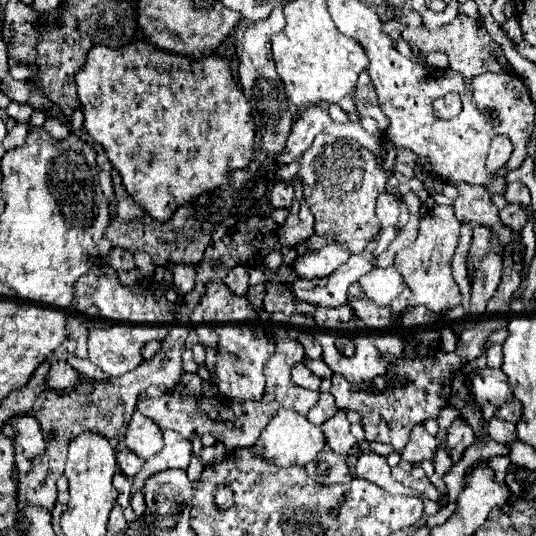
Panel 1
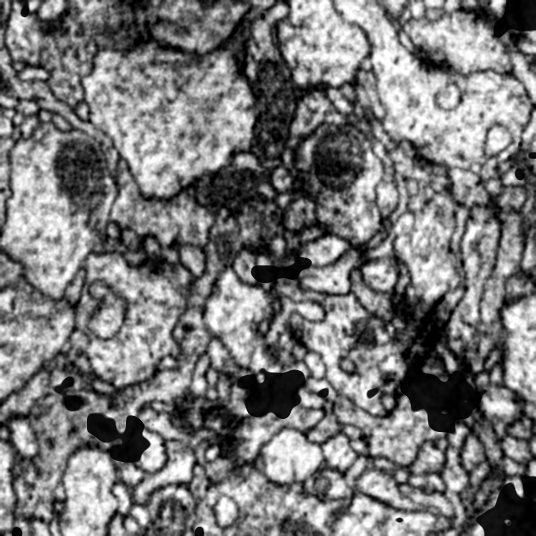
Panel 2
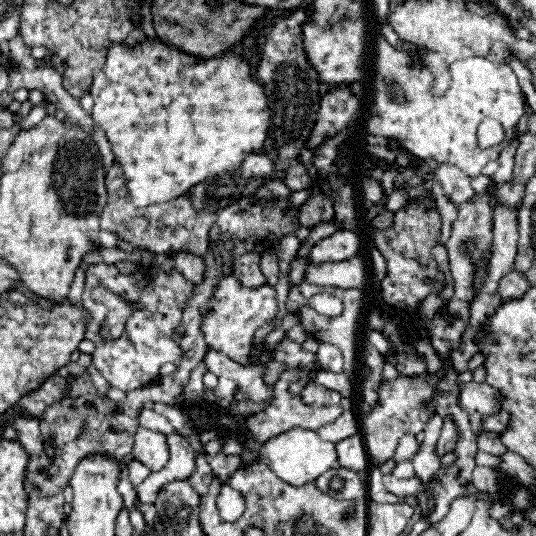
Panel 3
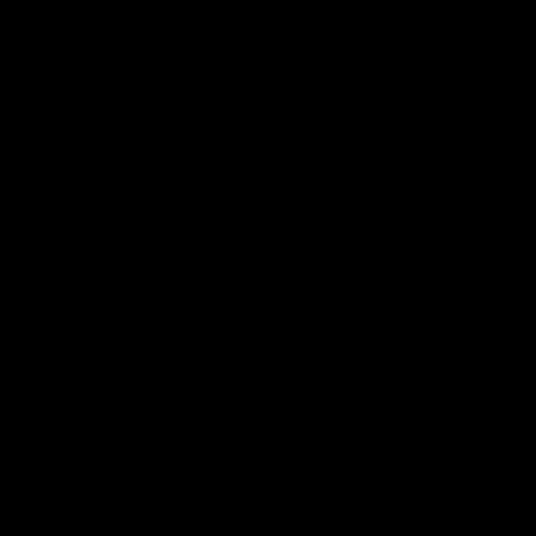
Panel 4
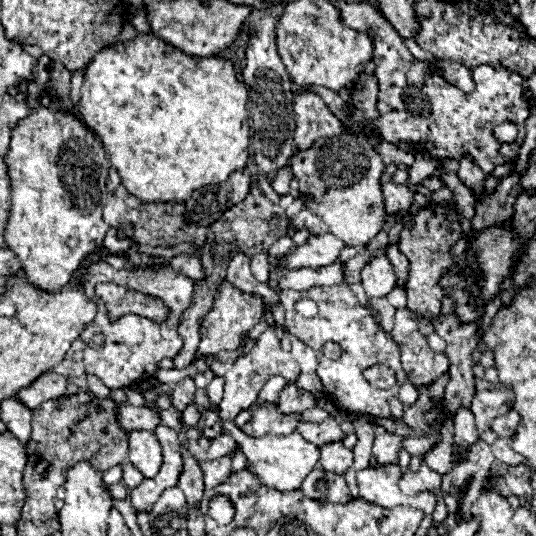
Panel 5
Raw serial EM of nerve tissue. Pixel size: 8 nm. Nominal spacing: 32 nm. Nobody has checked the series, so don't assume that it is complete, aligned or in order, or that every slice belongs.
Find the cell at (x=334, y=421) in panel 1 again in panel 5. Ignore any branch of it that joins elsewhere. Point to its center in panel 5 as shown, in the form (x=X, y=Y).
(x=335, y=458)

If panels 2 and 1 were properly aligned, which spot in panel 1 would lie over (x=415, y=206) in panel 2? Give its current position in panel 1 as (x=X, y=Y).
(x=418, y=218)

